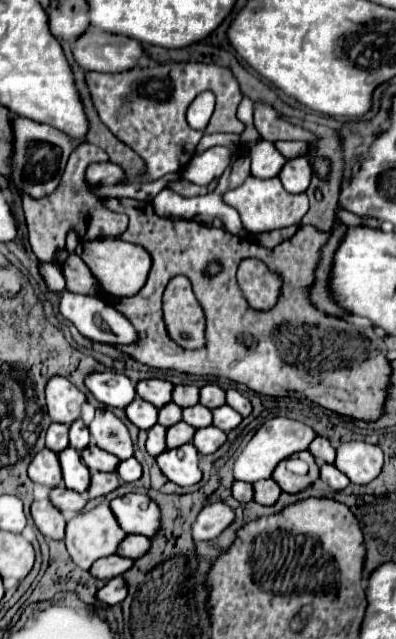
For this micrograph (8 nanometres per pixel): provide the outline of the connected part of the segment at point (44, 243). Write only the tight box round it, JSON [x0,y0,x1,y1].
[21,143,127,263]

